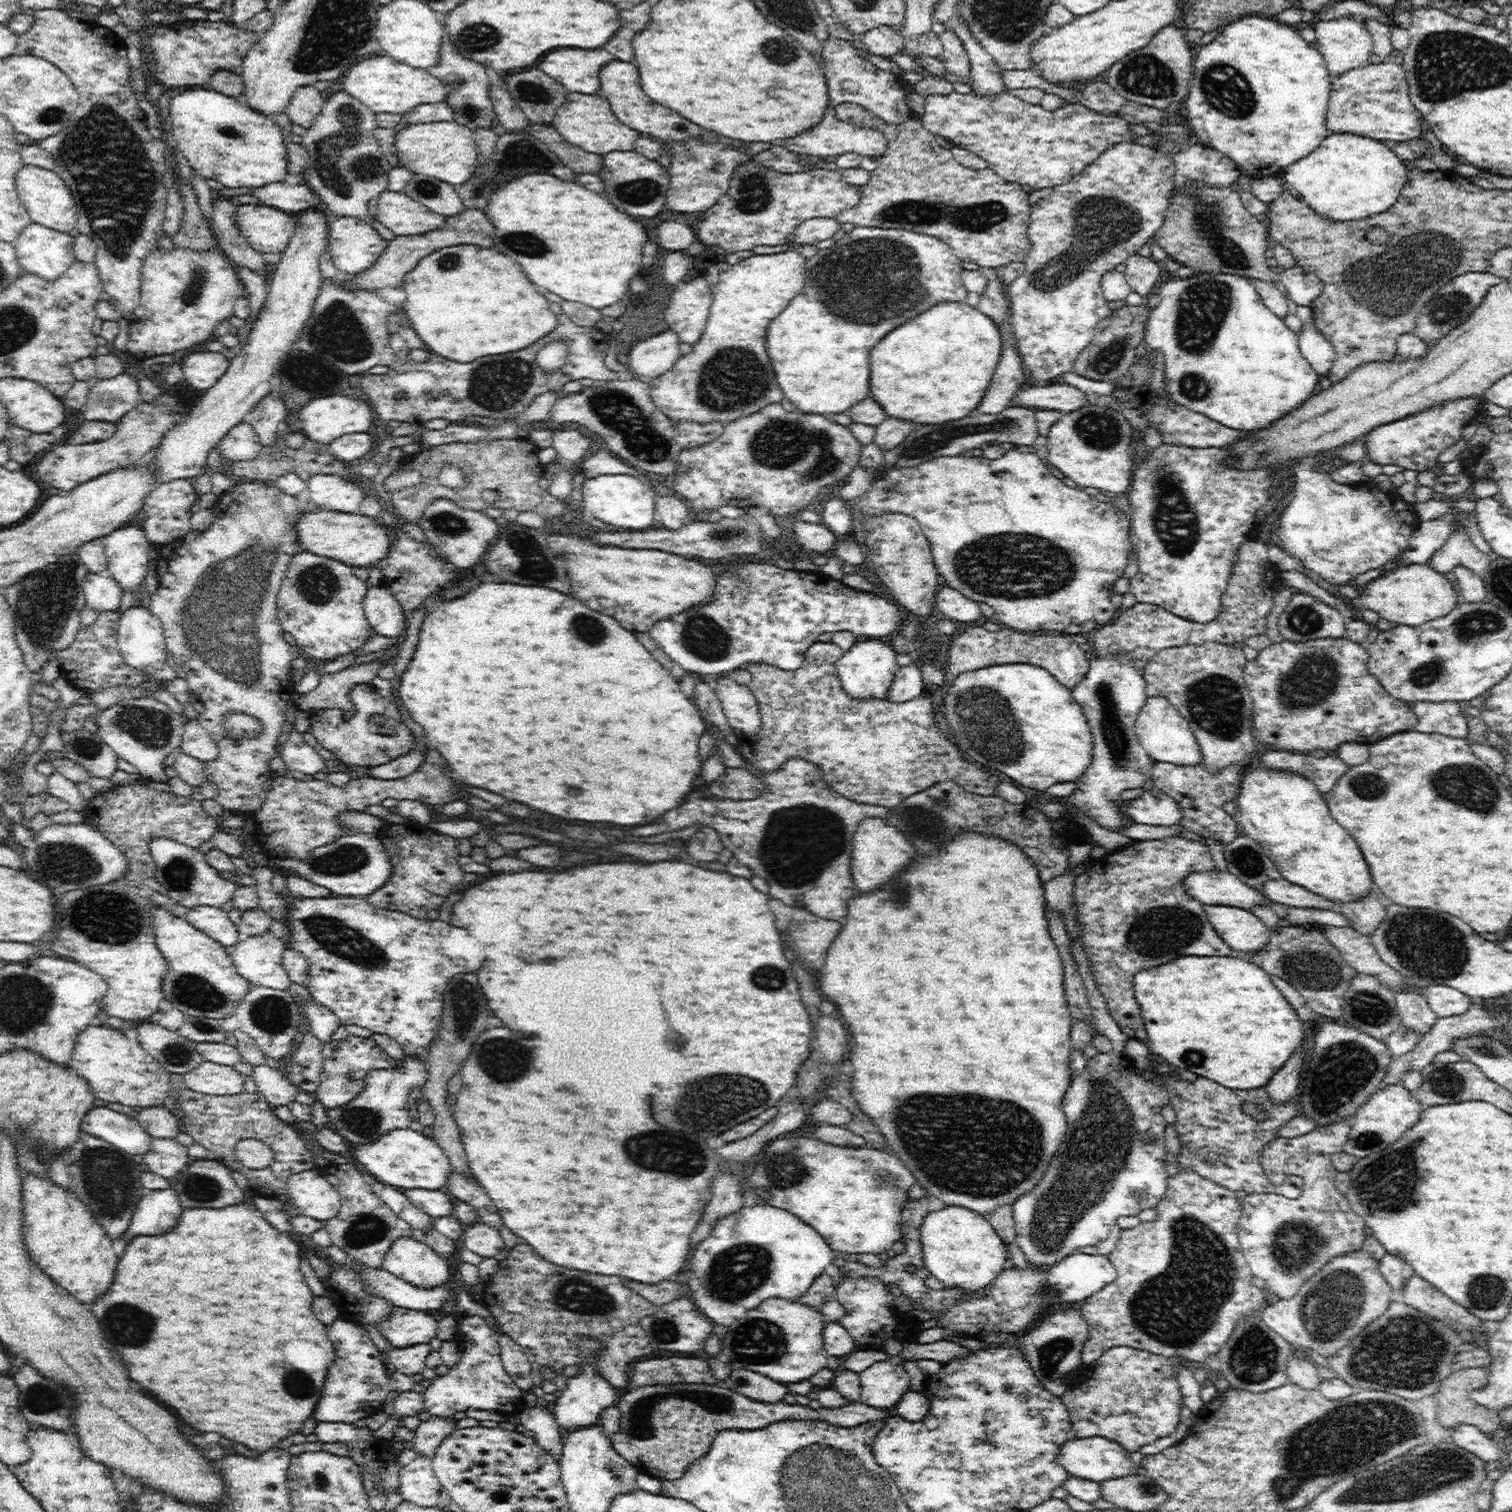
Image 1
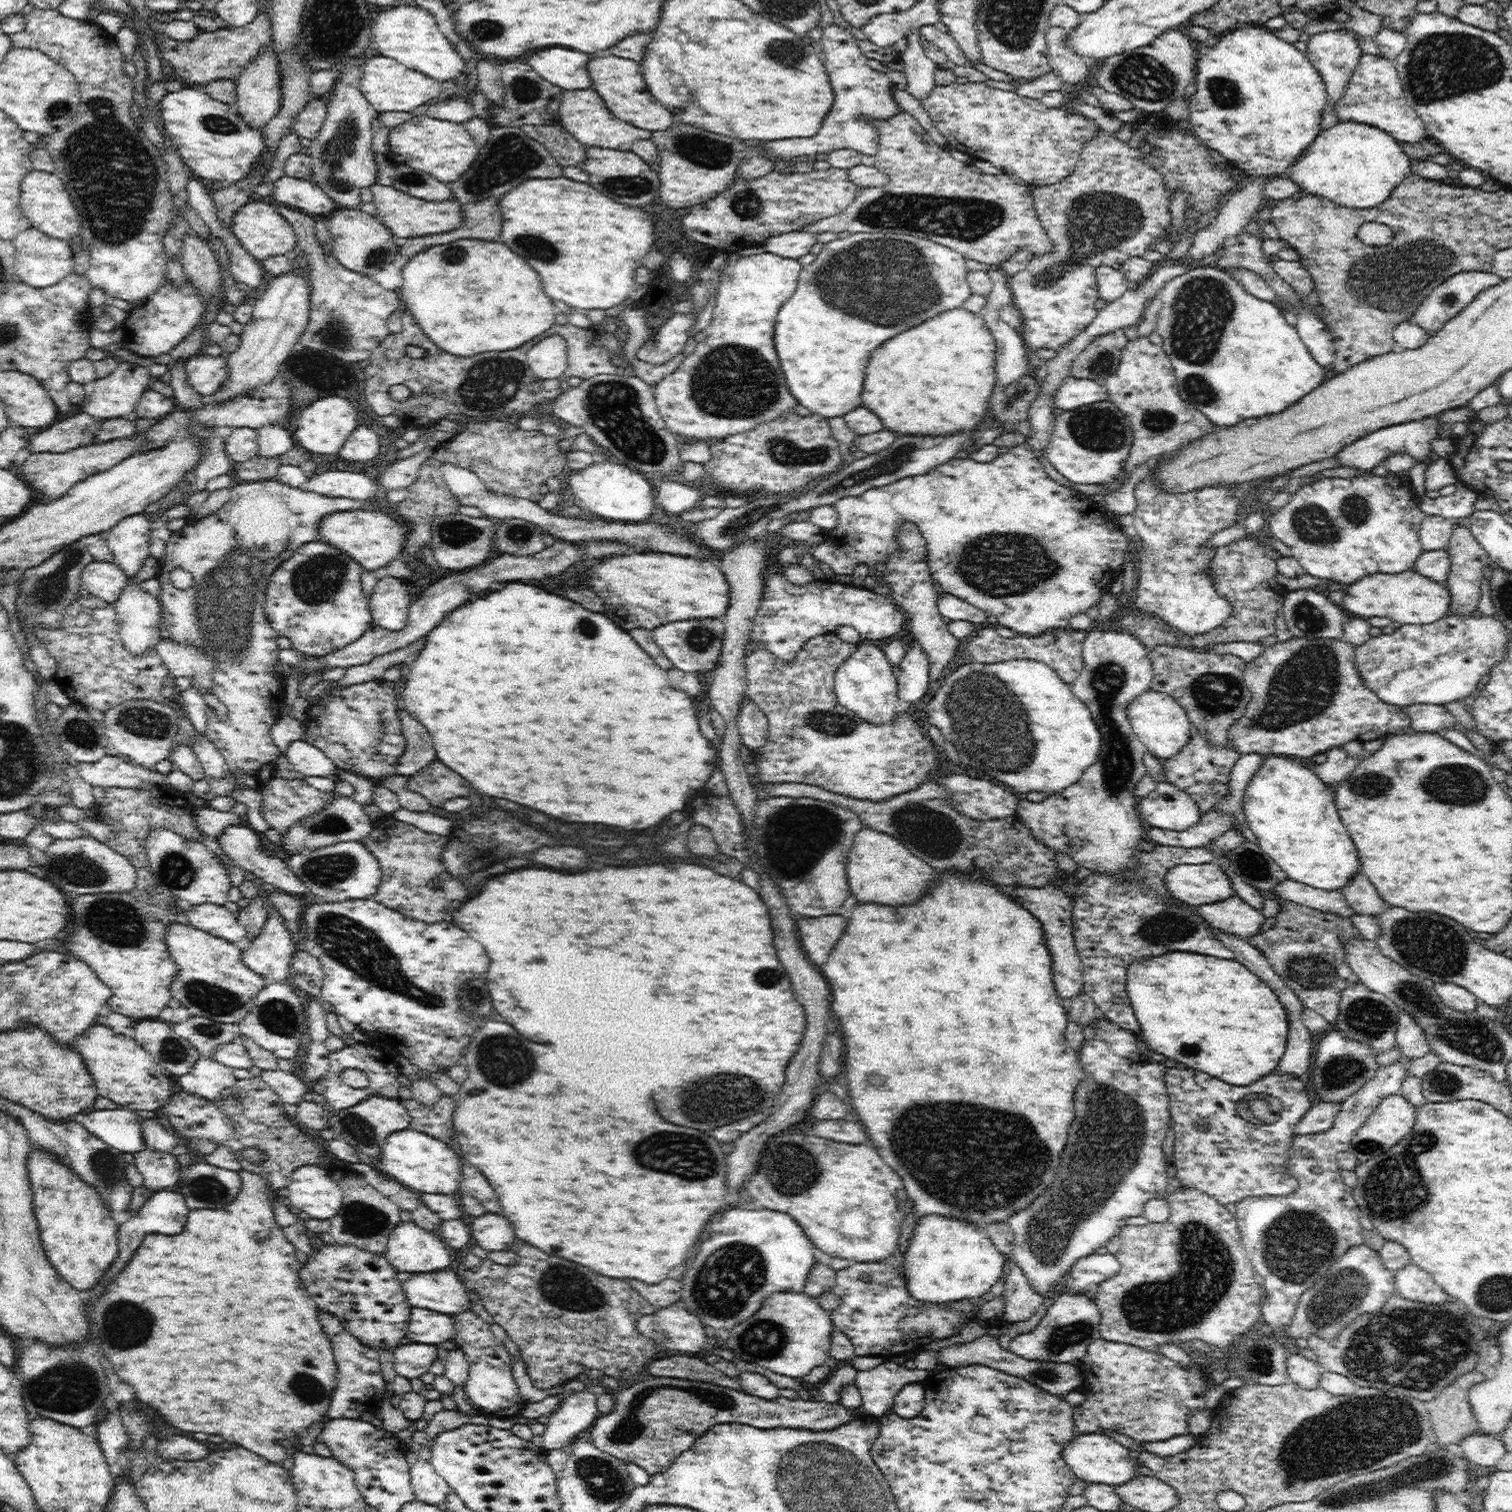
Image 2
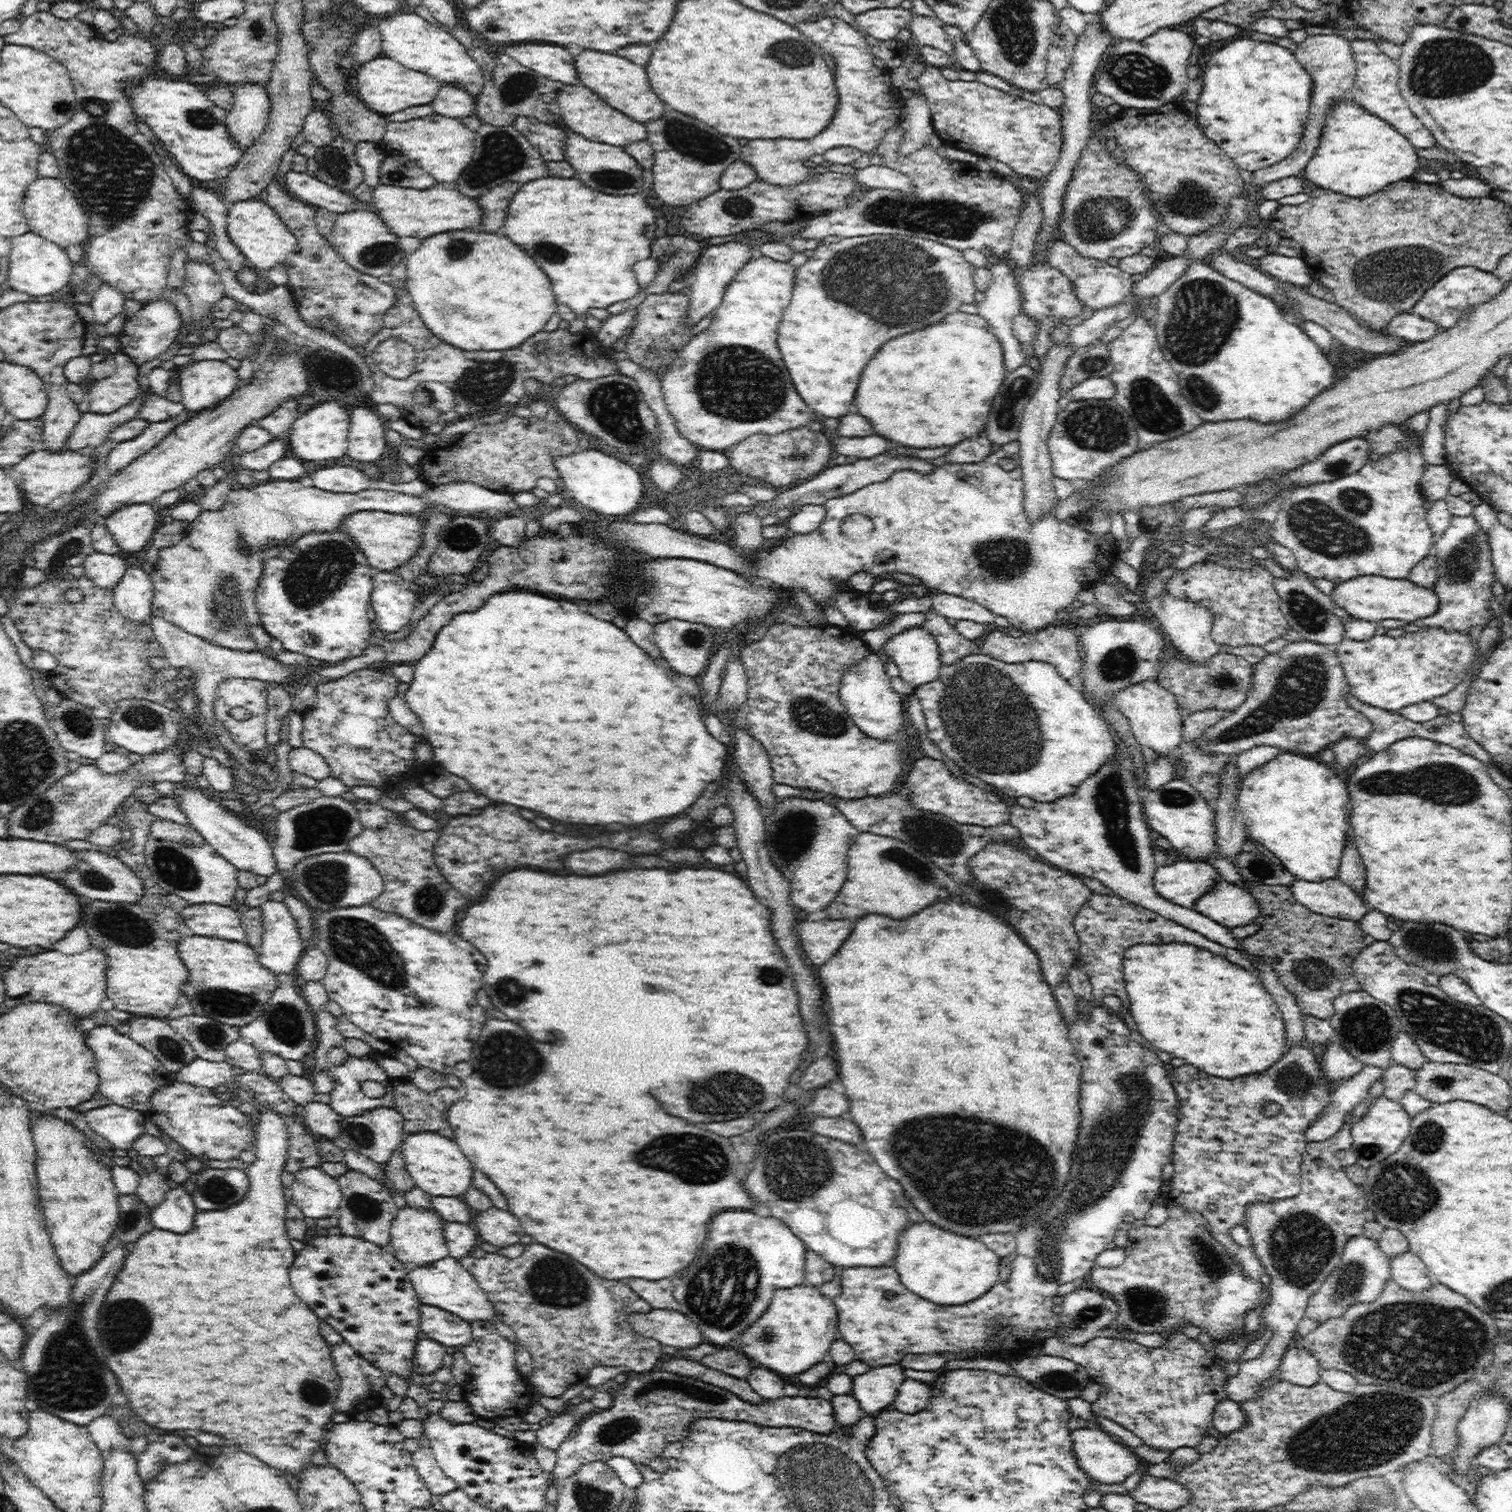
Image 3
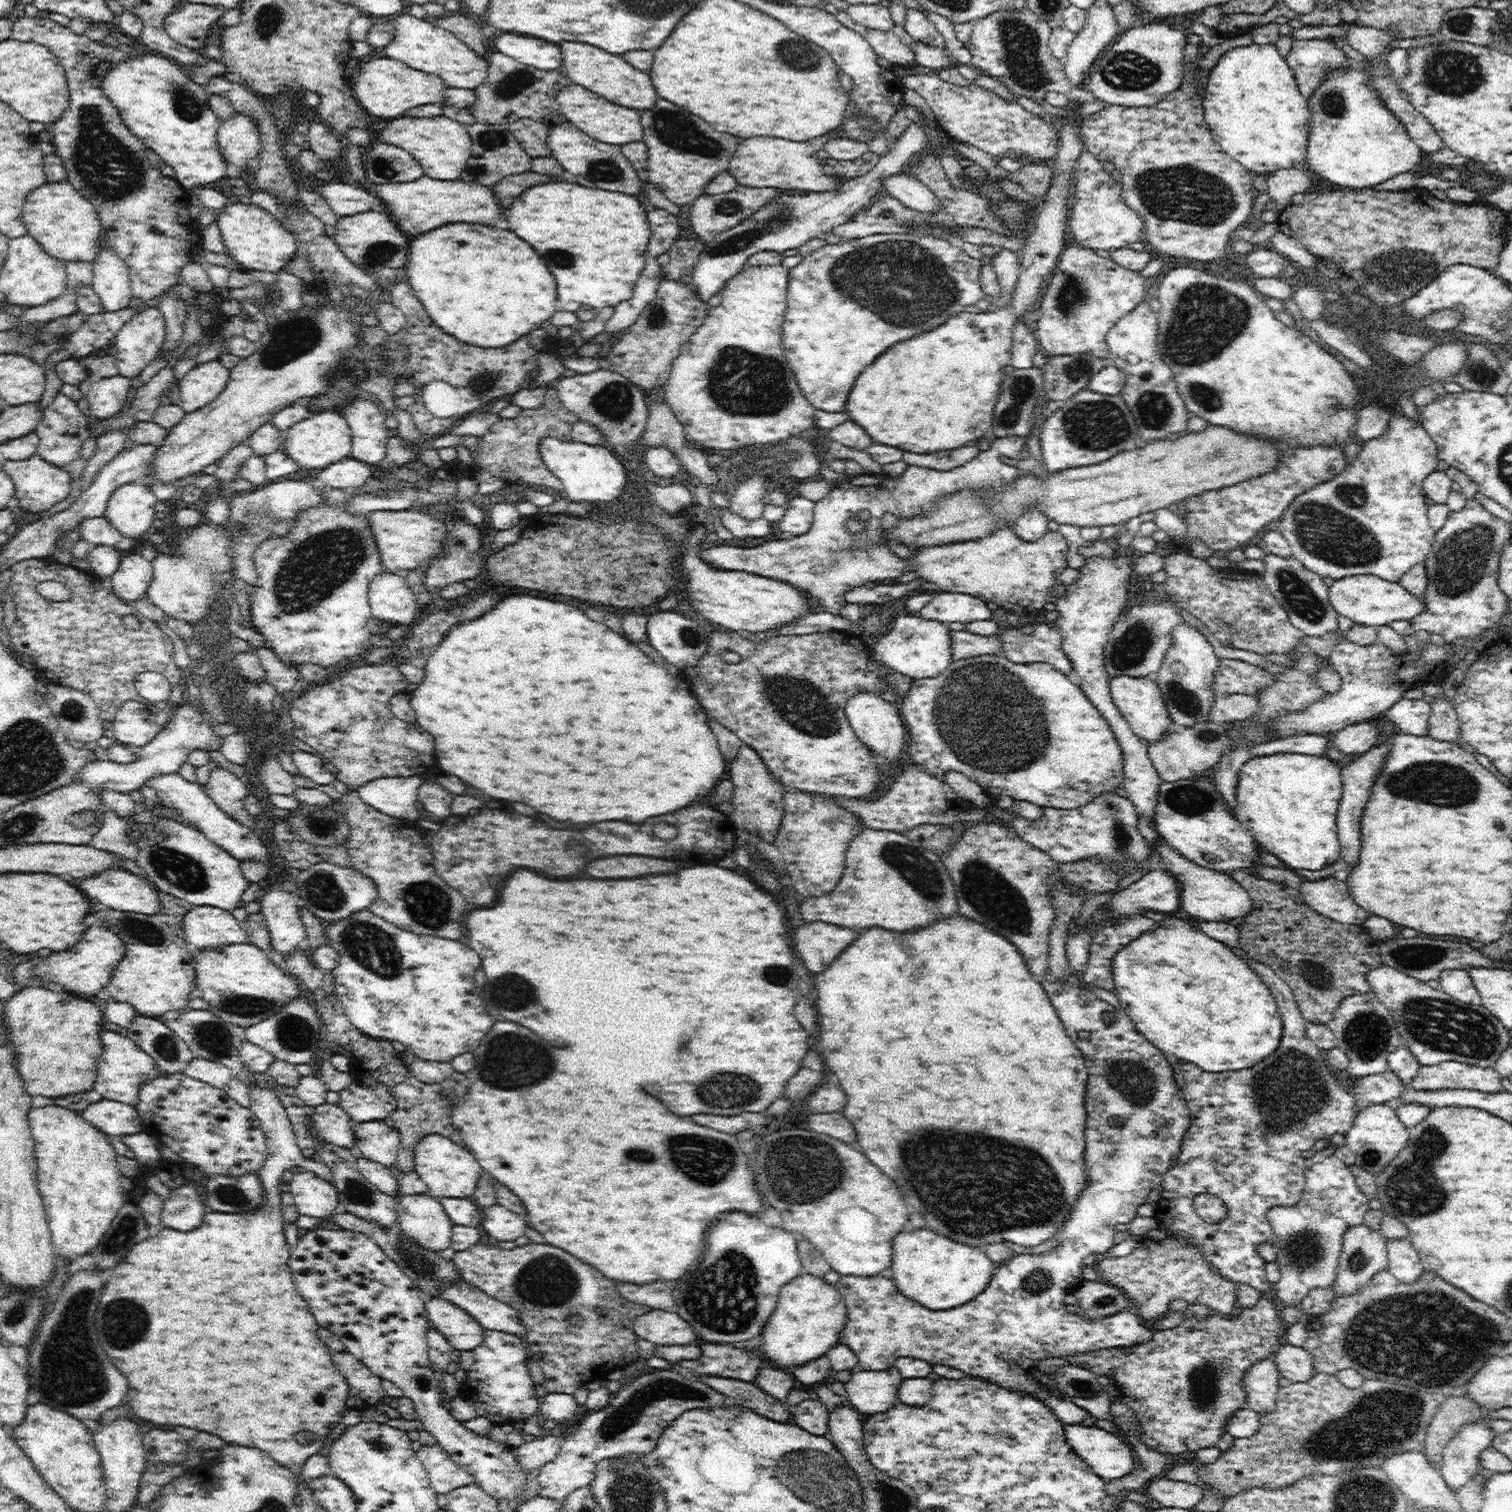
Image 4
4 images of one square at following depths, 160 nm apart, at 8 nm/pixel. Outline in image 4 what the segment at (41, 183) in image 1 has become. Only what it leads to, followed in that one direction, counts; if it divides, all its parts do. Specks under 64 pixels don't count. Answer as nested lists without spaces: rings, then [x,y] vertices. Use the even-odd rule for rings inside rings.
[[[66,181],[47,182],[28,194],[22,213],[27,235],[32,236],[43,250],[63,262],[90,262],[97,260],[102,244],[103,228],[96,208],[86,202],[74,187]]]

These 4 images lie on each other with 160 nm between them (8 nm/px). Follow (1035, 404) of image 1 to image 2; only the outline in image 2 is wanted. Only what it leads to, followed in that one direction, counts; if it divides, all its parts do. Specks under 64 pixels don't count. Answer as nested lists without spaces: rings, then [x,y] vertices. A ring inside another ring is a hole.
[[[1071,375],[1064,380],[1053,398],[1055,405],[1064,410],[1072,410],[1080,405],[1092,404],[1108,399],[1105,385],[1094,380],[1074,378]]]

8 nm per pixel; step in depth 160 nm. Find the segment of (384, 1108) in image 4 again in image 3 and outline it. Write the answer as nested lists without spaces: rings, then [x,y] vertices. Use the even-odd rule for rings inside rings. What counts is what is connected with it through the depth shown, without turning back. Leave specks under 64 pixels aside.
[[[347,1056],[347,1061],[341,1062],[339,1065],[331,1066],[329,1069],[330,1080],[334,1083],[334,1088],[330,1092],[330,1102],[329,1105],[332,1110],[335,1110],[342,1117],[356,1116],[359,1114],[364,1114],[373,1108],[378,1107],[394,1107],[394,1096],[391,1092],[390,1082],[392,1078],[384,1071],[382,1066],[378,1065],[374,1058],[371,1056],[366,1056],[364,1058],[358,1058],[356,1056]],[[364,1080],[374,1080],[374,1082],[381,1082],[385,1085],[389,1092],[379,1098],[371,1098],[360,1089],[360,1084]]]

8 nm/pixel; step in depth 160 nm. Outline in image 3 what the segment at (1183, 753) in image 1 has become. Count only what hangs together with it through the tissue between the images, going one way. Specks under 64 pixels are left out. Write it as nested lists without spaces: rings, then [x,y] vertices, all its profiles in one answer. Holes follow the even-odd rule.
[[[1144,680],[1144,682],[1132,684],[1132,686],[1116,692],[1111,701],[1128,719],[1130,729],[1140,748],[1150,748],[1159,756],[1180,754],[1179,747],[1183,742],[1183,710],[1177,703],[1176,697],[1157,680]]]

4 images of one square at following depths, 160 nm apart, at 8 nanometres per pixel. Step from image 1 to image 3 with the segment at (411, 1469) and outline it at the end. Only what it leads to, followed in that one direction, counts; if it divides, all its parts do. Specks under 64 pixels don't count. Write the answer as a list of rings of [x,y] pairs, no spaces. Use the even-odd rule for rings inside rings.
[[[421,1447],[413,1452],[416,1470],[432,1494],[443,1494],[458,1489],[456,1482],[444,1474],[438,1462],[436,1462],[431,1447]]]

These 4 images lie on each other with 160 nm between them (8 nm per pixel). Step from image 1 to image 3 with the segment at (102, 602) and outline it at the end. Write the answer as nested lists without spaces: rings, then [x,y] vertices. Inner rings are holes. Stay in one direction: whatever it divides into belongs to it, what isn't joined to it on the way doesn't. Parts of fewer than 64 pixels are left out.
[[[94,551],[88,555],[83,567],[87,576],[98,588],[113,590],[124,576],[130,560],[124,554],[104,554]]]

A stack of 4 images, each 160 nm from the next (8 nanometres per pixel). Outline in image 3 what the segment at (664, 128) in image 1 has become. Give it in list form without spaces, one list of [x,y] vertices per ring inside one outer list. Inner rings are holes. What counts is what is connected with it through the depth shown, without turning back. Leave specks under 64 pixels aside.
[[[582,50],[574,58],[578,80],[594,91],[602,100],[624,114],[628,114],[636,122],[658,120],[662,116],[662,102],[654,94],[652,86],[648,84],[646,70],[636,66],[628,58],[616,56],[615,53],[600,52],[599,50]]]

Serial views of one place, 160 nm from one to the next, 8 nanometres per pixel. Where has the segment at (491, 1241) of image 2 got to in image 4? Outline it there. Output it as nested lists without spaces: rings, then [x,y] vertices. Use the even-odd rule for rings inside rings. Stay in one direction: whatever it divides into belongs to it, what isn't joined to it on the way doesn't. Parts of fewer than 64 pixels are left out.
[[[498,1204],[484,1210],[484,1220],[481,1222],[490,1237],[498,1241],[515,1241],[526,1230],[526,1220]]]

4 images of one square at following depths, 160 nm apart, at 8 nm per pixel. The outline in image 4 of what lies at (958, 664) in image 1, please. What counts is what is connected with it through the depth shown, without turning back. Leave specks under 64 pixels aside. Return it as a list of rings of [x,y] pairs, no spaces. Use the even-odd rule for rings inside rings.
[[[1046,621],[1040,622],[1034,626],[1034,631],[1030,634],[1022,633],[1017,627],[1004,626],[998,633],[1002,641],[1002,652],[1010,662],[1016,664],[1030,664],[1033,662],[1045,662],[1051,664],[1056,670],[1064,674],[1072,672],[1072,661],[1066,657],[1062,649],[1062,633],[1058,631],[1053,623]]]

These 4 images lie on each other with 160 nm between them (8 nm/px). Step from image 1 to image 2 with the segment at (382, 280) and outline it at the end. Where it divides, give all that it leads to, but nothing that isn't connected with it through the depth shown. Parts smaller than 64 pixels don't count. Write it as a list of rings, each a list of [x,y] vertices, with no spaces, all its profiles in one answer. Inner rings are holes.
[[[486,197],[462,205],[464,218],[458,228],[441,234],[407,239],[406,244],[399,247],[400,254],[410,258],[432,246],[446,245],[460,239],[498,240],[503,226],[503,214],[498,202],[500,198]]]

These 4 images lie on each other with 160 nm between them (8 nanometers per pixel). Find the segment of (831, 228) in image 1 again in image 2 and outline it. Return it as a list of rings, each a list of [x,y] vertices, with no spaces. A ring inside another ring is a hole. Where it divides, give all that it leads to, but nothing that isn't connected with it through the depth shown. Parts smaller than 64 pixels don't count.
[[[802,229],[792,231],[766,239],[761,246],[765,252],[776,254],[777,256],[798,259],[810,253],[810,249],[817,243],[819,234]]]

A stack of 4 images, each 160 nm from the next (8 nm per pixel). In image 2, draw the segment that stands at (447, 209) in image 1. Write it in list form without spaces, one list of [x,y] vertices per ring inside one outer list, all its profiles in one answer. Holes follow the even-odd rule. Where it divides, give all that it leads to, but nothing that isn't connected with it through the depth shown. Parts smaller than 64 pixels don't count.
[[[396,164],[396,176],[392,187],[422,200],[442,202],[452,198],[452,189],[445,182],[425,170],[412,168],[406,164]]]

